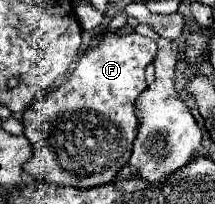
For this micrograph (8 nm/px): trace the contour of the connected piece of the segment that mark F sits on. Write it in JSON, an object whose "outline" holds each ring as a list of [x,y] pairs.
{"outline":[[[110,32],[102,36],[98,48],[88,48],[80,58],[72,76],[56,88],[42,102],[34,102],[22,118],[24,136],[34,146],[34,156],[26,164],[26,172],[46,184],[72,186],[72,188],[96,188],[114,180],[114,176],[128,164],[132,154],[132,142],[136,136],[136,114],[134,100],[148,86],[144,78],[144,68],[156,56],[156,42],[140,34],[116,36]]]}

